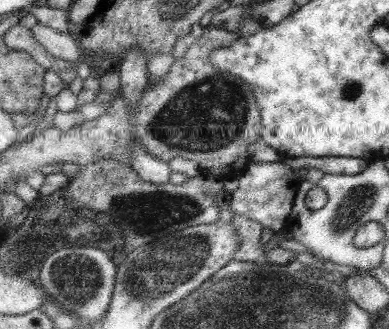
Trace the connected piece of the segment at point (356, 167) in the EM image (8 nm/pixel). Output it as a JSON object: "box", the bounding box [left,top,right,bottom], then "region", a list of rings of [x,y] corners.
{"box":[281,157,367,175],"region":[[[296,157],[282,158],[281,162],[291,169],[313,167],[331,175],[355,175],[363,171],[367,165],[365,160],[354,157]]]}

